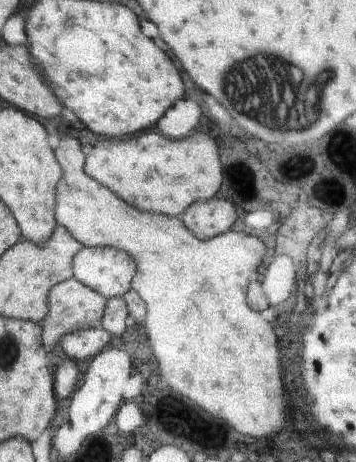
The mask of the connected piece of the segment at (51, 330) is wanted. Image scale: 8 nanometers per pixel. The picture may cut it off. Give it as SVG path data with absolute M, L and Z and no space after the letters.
M74 277L55 284L48 293L48 314L39 323L44 348L49 353L54 346L60 344L60 340L68 332L74 332L80 328L101 328L106 304L107 299L104 296L100 296L96 290L88 288Z

